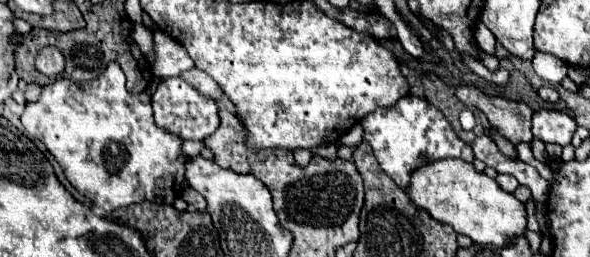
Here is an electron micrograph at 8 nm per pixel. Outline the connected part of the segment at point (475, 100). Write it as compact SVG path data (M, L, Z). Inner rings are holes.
M461 85L457 87L457 97L469 105L479 107L487 119L491 129L495 129L499 135L507 137L515 147L519 143L531 145L531 115L533 111L525 103L515 103L503 97L489 97L477 87Z

